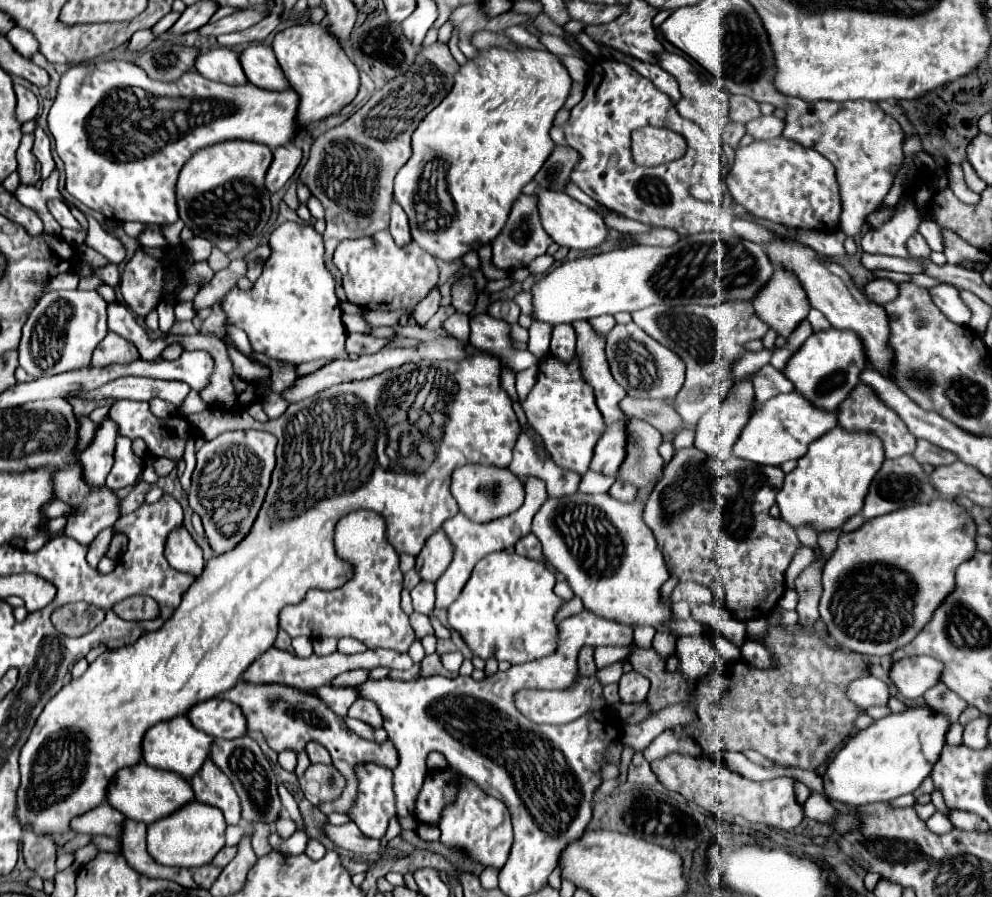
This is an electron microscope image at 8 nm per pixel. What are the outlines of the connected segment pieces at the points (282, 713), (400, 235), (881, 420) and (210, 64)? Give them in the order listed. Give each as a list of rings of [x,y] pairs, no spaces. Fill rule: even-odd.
[[[239,679],[239,683],[233,689],[221,693],[219,697],[239,705],[241,711],[245,713],[245,719],[247,719],[247,731],[253,731],[253,729],[261,731],[267,745],[273,751],[277,751],[277,753],[281,753],[281,751],[301,753],[309,741],[315,741],[315,743],[321,743],[331,753],[333,765],[347,777],[347,789],[341,795],[341,799],[319,805],[319,809],[325,815],[347,813],[349,805],[353,805],[353,797],[357,797],[357,785],[355,785],[357,779],[353,777],[353,765],[361,765],[361,761],[389,765],[389,769],[395,769],[399,765],[399,755],[397,755],[391,741],[385,741],[379,745],[379,743],[361,739],[357,733],[347,729],[345,717],[339,717],[337,713],[333,713],[327,707],[327,703],[311,691],[293,689],[291,685],[277,685],[277,683],[253,685],[253,683],[247,683],[245,679]]]
[[[395,199],[391,201],[391,225],[389,225],[389,231],[391,231],[397,245],[405,245],[405,243],[411,241],[409,219],[407,219],[405,211],[401,209],[401,205]]]
[[[859,383],[849,393],[849,399],[845,399],[839,405],[837,419],[839,419],[839,425],[847,431],[865,429],[865,431],[873,431],[877,437],[881,437],[887,459],[897,459],[897,457],[903,457],[907,453],[913,453],[913,449],[917,445],[917,439],[909,433],[909,429],[905,429],[905,423],[897,417],[897,413],[891,413],[891,409],[885,403],[881,403],[877,393],[873,393],[873,389],[869,389],[869,385],[863,385],[863,383]]]
[[[215,47],[203,51],[195,63],[197,73],[209,81],[221,81],[225,85],[243,85],[247,77],[239,65],[239,55],[227,47]]]

